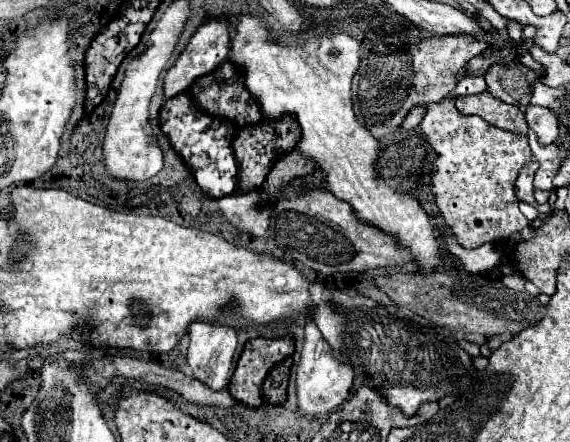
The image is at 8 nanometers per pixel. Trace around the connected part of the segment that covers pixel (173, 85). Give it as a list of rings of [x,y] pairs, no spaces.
[[[209,19],[207,23],[203,23],[165,77],[165,99],[171,99],[171,97],[187,91],[197,77],[207,75],[213,69],[217,69],[229,55],[229,49],[231,49],[229,43],[231,43],[231,31],[229,31],[227,19]]]

